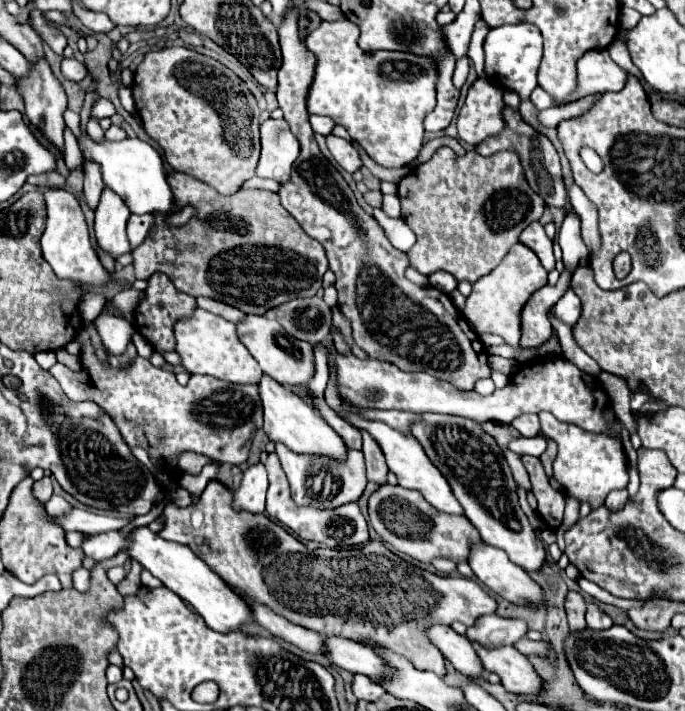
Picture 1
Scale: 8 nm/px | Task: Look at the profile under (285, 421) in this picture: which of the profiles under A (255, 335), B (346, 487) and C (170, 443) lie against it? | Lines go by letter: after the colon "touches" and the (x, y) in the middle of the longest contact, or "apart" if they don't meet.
A: touches (278, 381)
B: touches (313, 455)
C: touches (261, 405)

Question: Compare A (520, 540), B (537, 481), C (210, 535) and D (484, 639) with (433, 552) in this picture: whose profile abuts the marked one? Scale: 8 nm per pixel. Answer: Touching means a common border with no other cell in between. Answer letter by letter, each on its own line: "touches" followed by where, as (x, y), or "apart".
A: touches (474, 526)
B: apart
C: touches (398, 553)
D: apart

